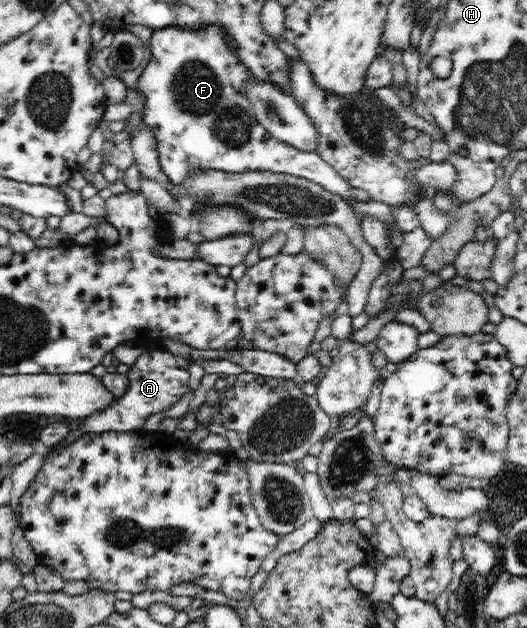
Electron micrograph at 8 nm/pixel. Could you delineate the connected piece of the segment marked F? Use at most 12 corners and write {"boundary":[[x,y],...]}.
{"boundary":[[225,27],[153,31],[133,91],[161,174],[271,171],[355,200],[315,152],[281,142],[242,91]]}

